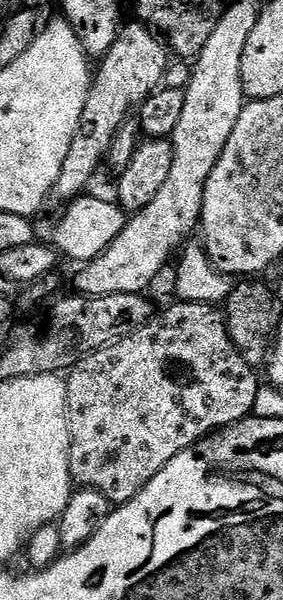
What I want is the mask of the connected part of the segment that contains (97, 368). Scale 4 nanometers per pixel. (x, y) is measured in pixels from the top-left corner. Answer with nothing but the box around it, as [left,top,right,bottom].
[67,301,262,505]

